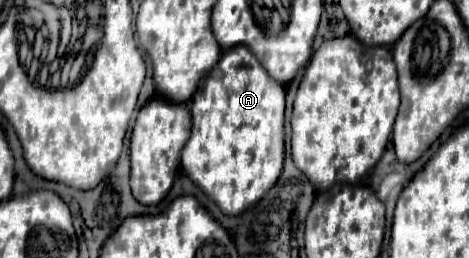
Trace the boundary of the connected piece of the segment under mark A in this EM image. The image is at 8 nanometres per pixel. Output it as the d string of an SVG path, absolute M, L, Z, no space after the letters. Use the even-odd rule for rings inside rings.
M242 45L222 53L204 85L190 101L192 135L182 149L182 169L220 207L224 215L240 215L260 201L278 181L284 163L284 87L268 77L258 59Z

